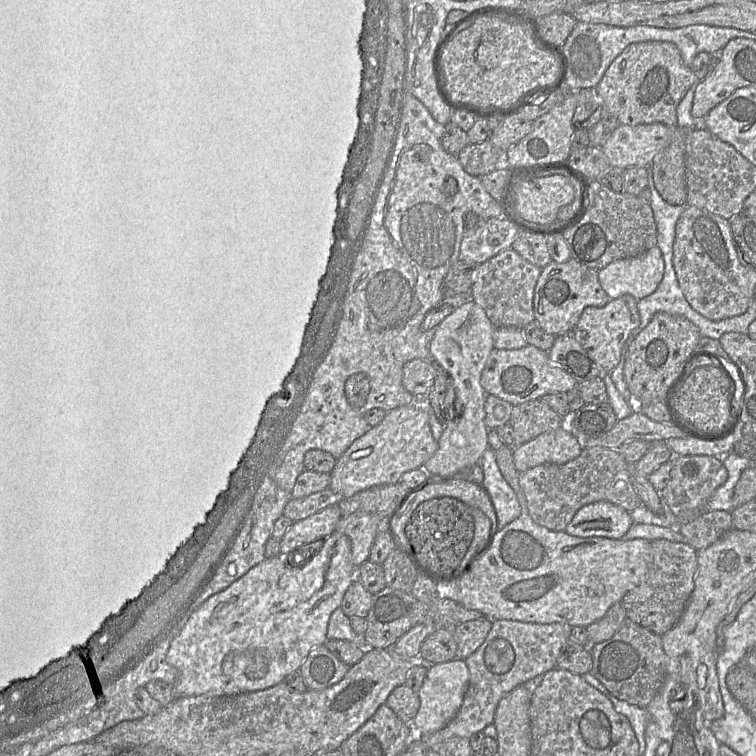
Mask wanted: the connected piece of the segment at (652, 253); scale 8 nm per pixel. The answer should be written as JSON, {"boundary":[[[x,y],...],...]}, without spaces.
{"boundary":[[[656,245],[639,256],[608,264],[598,271],[598,279],[610,299],[629,294],[640,300],[657,289],[664,269],[663,255]]]}

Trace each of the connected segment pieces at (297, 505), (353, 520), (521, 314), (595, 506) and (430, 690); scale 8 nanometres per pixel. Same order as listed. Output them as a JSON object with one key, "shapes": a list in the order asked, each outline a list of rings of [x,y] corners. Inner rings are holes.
{"shapes":[[[[325,489],[300,499],[290,499],[282,516],[293,523],[304,520],[309,516],[330,506],[338,505],[344,498],[340,493]]],[[[353,513],[342,516],[336,525],[335,532],[346,535],[351,542],[352,562],[355,567],[368,561],[371,546],[376,535],[384,529],[387,531],[389,515],[385,520],[366,513]]],[[[512,248],[505,249],[484,263],[475,266],[469,294],[483,308],[494,327],[524,328],[535,321],[534,293],[542,268],[537,267]]],[[[607,501],[591,503],[580,508],[565,532],[576,537],[624,539],[633,521],[625,509]]],[[[454,659],[442,664],[431,665],[418,693],[420,707],[411,724],[413,741],[420,741],[422,735],[428,735],[446,727],[459,712],[468,686],[469,670],[464,660]]]]}

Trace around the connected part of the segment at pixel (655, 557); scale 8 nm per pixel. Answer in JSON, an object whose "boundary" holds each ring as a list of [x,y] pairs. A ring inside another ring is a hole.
{"boundary":[[[658,539],[650,542],[651,563],[643,581],[622,599],[627,619],[663,636],[681,618],[695,588],[697,551],[687,543]]]}

